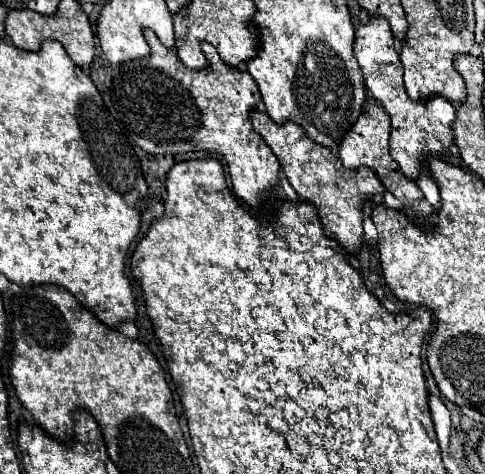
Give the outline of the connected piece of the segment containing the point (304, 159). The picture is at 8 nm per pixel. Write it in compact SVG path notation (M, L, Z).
M257 108L251 112L251 122L277 156L285 176L289 178L299 198L311 202L317 208L325 236L337 240L347 252L357 250L363 242L363 204L369 198L377 200L383 194L383 186L377 174L371 172L371 168L345 168L335 152L313 142L307 132L295 122L287 120L283 124L275 124L265 112Z

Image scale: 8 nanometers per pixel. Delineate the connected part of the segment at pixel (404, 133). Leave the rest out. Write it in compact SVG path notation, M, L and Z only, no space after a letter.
M369 18L369 24L359 24L355 28L353 48L355 58L363 70L367 90L391 116L391 156L401 166L405 176L417 180L425 154L441 154L453 146L453 132L449 124L455 120L455 108L441 96L431 96L427 102L413 102L407 96L403 88L403 68L395 50L395 38L385 18Z

